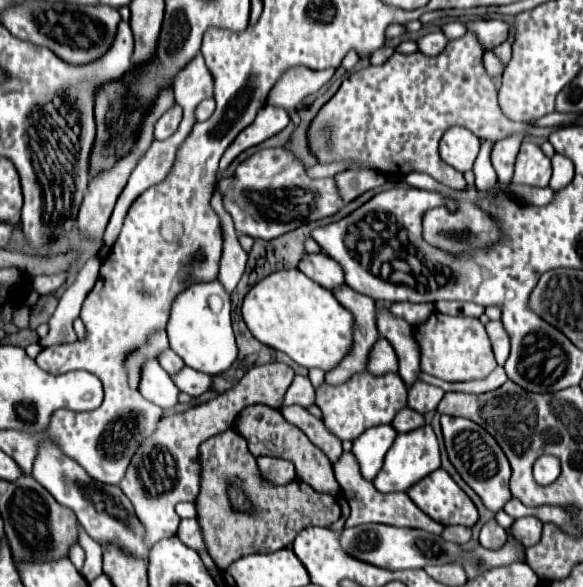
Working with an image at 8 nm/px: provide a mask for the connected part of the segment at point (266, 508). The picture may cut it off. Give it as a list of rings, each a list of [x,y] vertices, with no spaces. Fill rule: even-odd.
[[[234,429],[210,437],[200,445],[200,495],[196,497],[196,519],[210,557],[220,571],[230,563],[252,553],[272,553],[292,545],[294,537],[308,525],[328,527],[340,517],[340,505],[334,495],[318,493],[304,481],[292,481],[284,487],[268,485],[258,473],[256,457],[248,451],[246,441]],[[228,485],[240,485],[252,501],[252,513],[236,513],[228,501]]]

